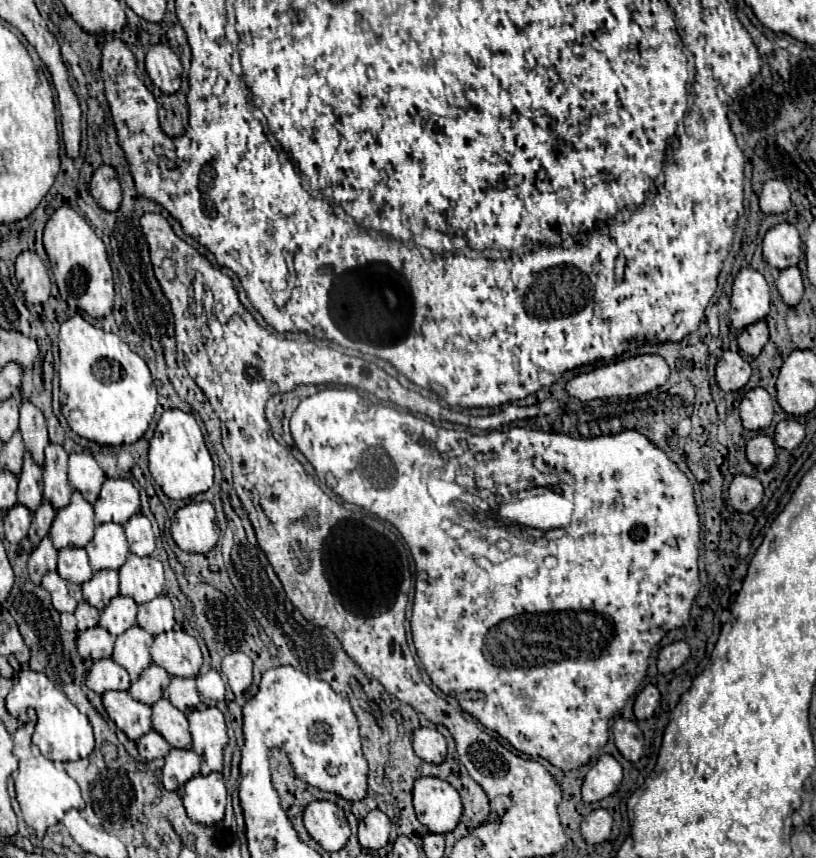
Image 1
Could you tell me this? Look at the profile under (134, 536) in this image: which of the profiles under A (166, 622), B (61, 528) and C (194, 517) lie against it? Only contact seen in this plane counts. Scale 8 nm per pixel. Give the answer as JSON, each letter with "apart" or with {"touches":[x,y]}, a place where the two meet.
{"A":"apart","B":"apart","C":"apart"}

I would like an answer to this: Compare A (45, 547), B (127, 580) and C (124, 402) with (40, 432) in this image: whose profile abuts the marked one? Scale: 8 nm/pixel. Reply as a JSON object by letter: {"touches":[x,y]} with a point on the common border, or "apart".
{"A":"apart","B":"apart","C":"apart"}

